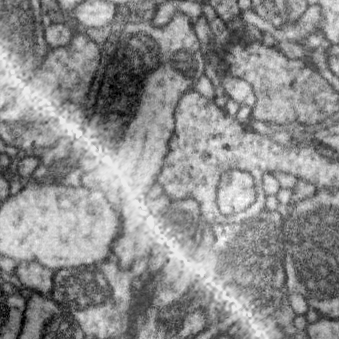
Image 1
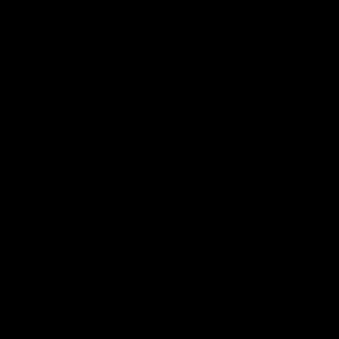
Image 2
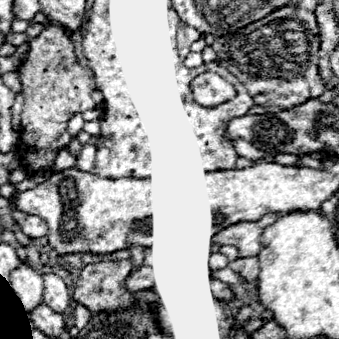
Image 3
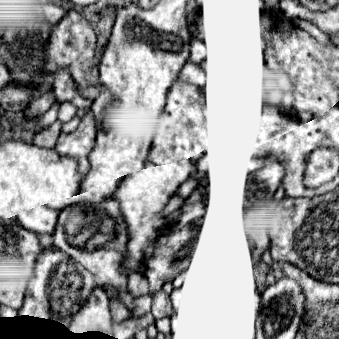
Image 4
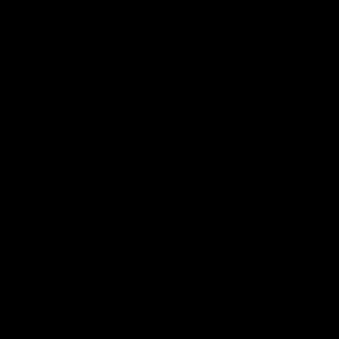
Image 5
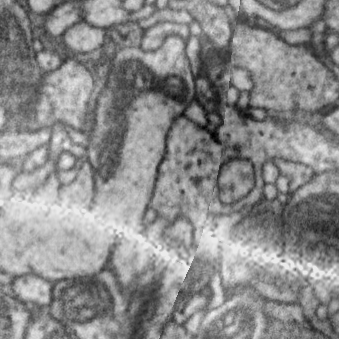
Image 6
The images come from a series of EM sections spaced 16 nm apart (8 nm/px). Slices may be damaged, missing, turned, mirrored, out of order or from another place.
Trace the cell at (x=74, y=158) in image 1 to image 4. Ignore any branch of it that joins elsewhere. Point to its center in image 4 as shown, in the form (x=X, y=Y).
(x=65, y=89)

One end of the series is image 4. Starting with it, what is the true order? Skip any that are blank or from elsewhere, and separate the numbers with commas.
4, 3, 6, 1

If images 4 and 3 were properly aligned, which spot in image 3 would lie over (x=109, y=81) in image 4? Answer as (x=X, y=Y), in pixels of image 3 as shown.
(x=119, y=237)

